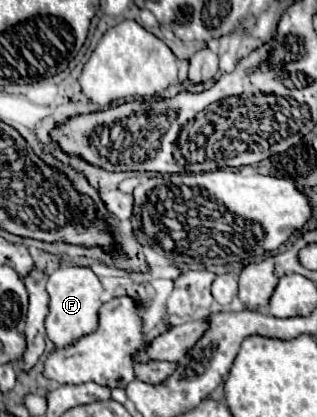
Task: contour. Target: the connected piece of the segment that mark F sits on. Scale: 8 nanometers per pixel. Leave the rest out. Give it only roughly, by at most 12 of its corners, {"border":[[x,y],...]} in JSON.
{"border":[[85,266],[47,278],[47,338],[67,348],[97,330],[103,286]]}

